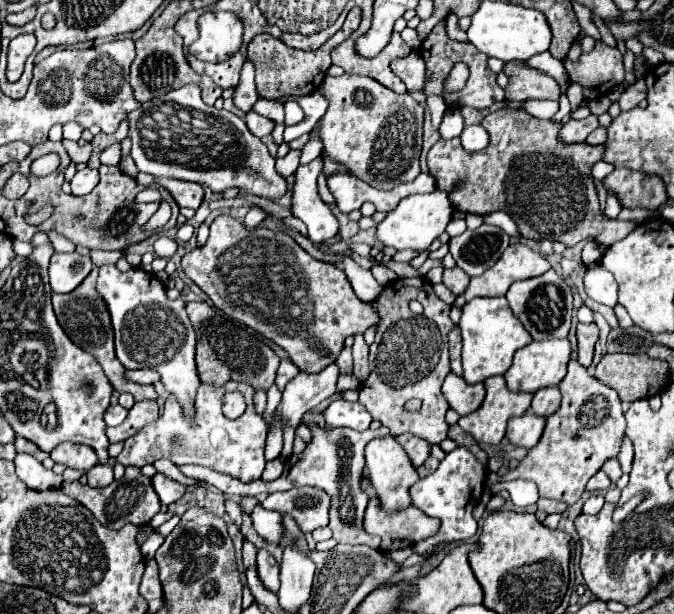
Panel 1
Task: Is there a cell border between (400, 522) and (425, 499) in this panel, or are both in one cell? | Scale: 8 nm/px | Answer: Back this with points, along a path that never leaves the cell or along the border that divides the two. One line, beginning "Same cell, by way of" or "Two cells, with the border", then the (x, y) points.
Two cells, with the border (411, 506), (423, 511), (424, 515), (428, 515), (428, 517), (440, 520), (440, 528), (435, 535), (423, 541), (418, 541), (412, 546)

